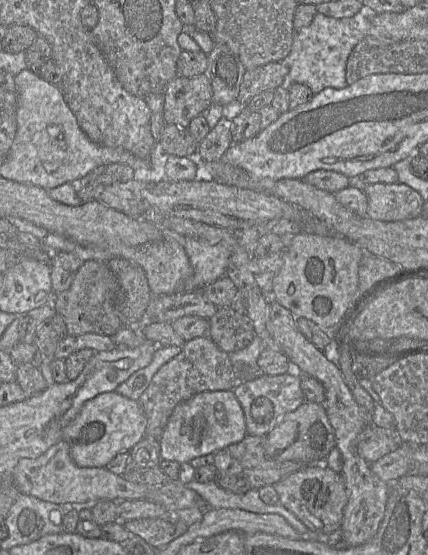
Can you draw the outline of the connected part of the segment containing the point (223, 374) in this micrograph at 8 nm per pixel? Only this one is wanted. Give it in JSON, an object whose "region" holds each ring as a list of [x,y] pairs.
{"region":[[[209,336],[196,337],[185,342],[181,352],[154,374],[149,386],[138,399],[147,419],[145,435],[164,429],[179,403],[204,391],[233,390],[237,384],[236,369],[228,354],[219,349]]]}

